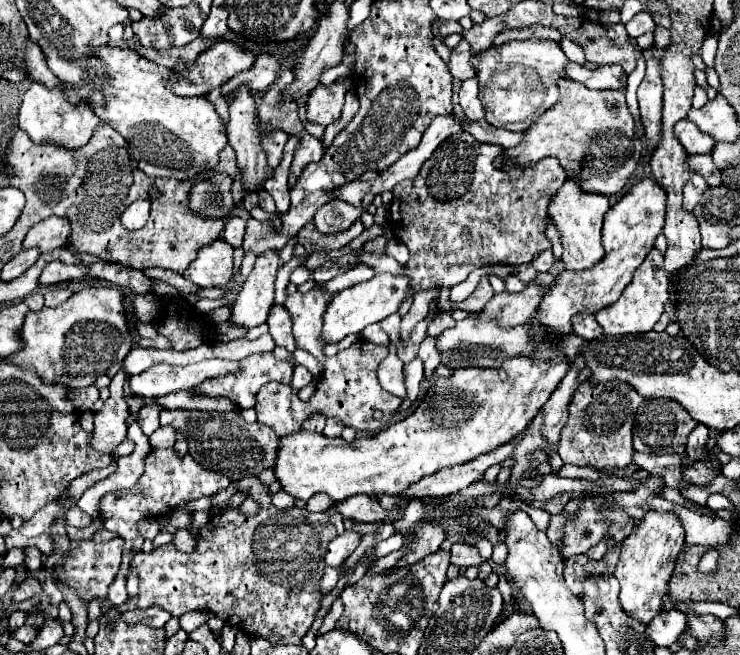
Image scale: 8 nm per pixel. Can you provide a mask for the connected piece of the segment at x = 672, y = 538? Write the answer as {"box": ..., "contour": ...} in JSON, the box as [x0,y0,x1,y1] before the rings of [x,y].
{"box":[614,510,684,624],"contour":[[[648,510],[634,526],[632,534],[624,540],[622,552],[614,570],[620,582],[620,606],[632,612],[638,620],[648,624],[662,610],[662,596],[668,594],[668,580],[676,566],[676,558],[684,544],[684,528],[674,512]]]}

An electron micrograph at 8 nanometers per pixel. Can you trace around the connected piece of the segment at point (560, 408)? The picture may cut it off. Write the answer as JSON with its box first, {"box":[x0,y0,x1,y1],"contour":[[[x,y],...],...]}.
{"box":[542,358,588,444],"contour":[[[580,358],[576,362],[576,368],[568,370],[568,374],[562,378],[560,386],[554,390],[554,394],[542,408],[544,410],[544,436],[548,436],[548,440],[552,440],[552,444],[556,444],[560,440],[560,430],[564,428],[564,424],[568,420],[570,400],[580,386],[578,382],[584,382],[586,378],[588,378],[588,368],[584,368],[584,360]]]}

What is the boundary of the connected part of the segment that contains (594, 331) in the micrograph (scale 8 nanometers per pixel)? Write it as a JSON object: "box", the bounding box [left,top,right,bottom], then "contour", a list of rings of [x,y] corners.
{"box":[572,314,602,340],"contour":[[[576,314],[572,318],[572,326],[574,326],[574,332],[578,336],[582,336],[584,340],[594,340],[594,338],[602,336],[600,326],[598,326],[598,322],[596,322],[596,318],[592,314],[586,314],[586,316],[578,316]]]}

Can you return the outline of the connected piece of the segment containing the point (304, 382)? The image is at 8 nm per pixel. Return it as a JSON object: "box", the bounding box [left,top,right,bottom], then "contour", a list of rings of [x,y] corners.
{"box":[292,366,312,390],"contour":[[[294,366],[294,376],[292,376],[292,386],[296,386],[298,390],[308,386],[312,382],[312,374],[304,368],[304,366]]]}

